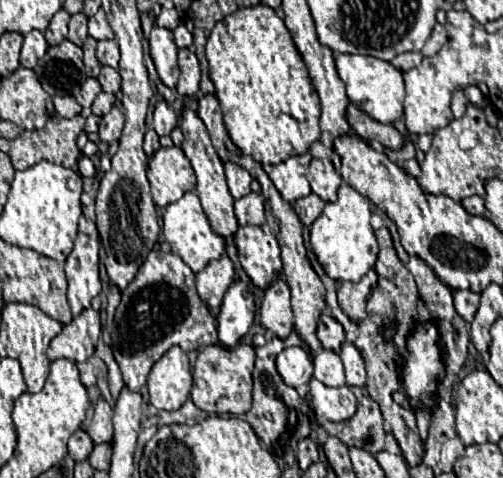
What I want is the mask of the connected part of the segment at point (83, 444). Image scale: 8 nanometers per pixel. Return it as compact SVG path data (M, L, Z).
M77 430L71 438L69 438L69 456L79 462L79 460L87 460L91 450L93 450L93 440L85 430Z

